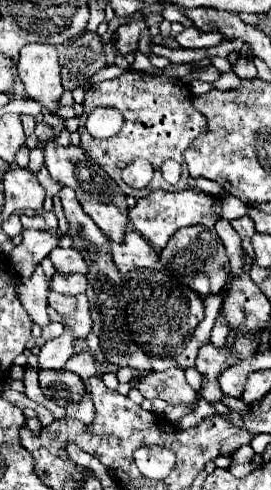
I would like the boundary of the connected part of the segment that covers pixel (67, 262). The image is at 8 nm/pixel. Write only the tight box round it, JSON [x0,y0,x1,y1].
[50,247,86,275]

